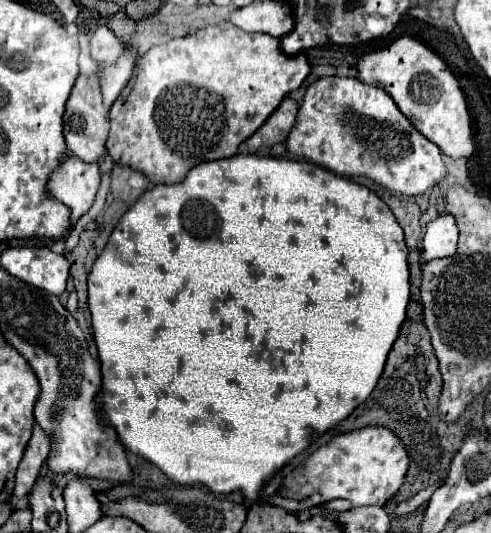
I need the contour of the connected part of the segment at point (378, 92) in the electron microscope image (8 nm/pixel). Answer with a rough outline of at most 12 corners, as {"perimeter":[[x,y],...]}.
{"perimeter":[[307,87],[285,145],[405,197],[447,177],[383,89]]}

